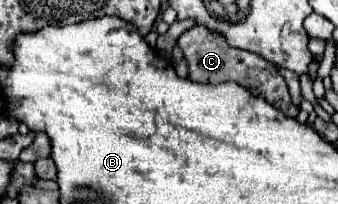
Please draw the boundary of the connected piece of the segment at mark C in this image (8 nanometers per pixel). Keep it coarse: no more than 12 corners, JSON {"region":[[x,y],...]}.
{"region":[[202,25],[178,37],[188,77],[234,81],[286,117],[292,105],[276,65],[228,47]]}

